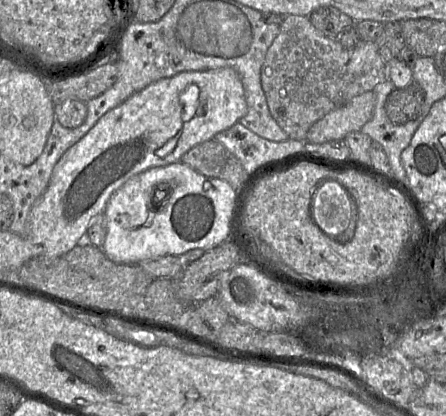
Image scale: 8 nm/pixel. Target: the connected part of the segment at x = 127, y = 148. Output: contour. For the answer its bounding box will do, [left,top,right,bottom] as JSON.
[25,67,247,259]

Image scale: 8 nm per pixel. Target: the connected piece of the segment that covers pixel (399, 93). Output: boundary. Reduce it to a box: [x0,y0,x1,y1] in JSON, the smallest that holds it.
[385,79,424,125]

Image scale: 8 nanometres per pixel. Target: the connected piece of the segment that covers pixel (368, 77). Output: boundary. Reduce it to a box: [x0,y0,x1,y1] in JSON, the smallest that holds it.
[261,15,386,141]

